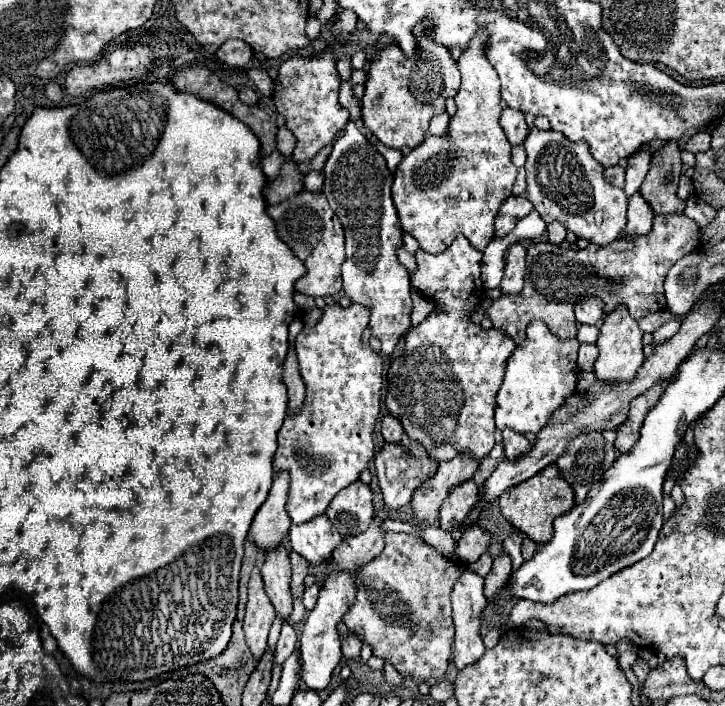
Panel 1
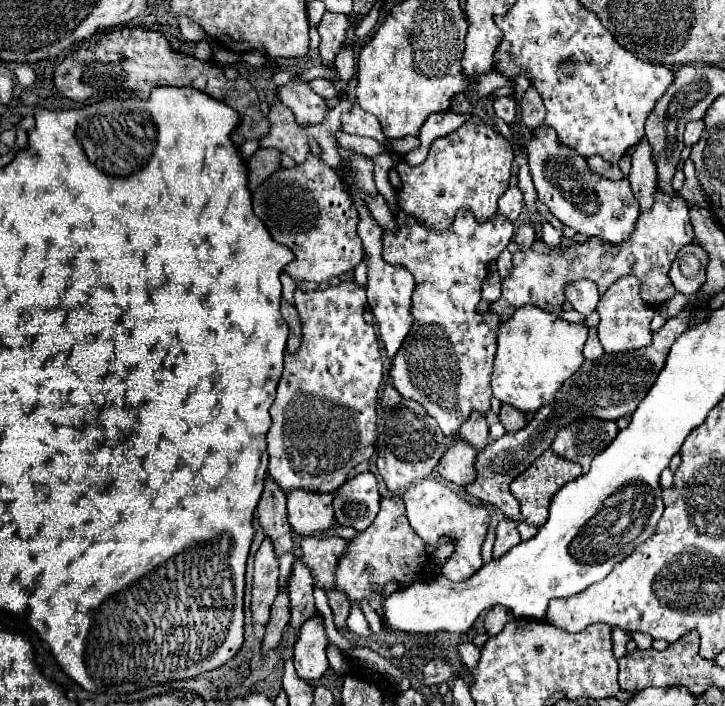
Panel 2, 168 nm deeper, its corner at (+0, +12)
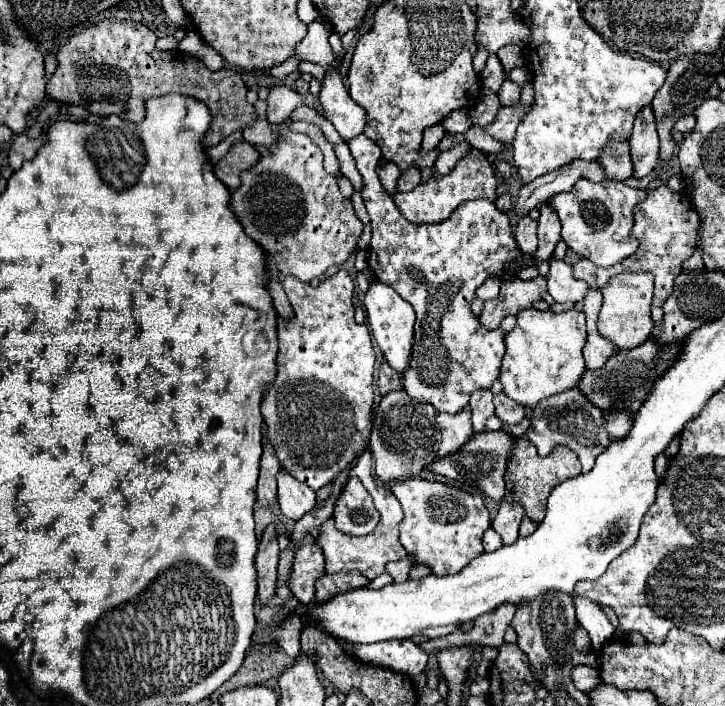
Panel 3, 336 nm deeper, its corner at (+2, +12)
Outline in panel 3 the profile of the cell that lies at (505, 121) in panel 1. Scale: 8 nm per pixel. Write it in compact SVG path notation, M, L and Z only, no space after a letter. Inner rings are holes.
M504 80L502 88L498 90L498 98L502 106L514 106L520 100L520 86L516 86L512 80Z

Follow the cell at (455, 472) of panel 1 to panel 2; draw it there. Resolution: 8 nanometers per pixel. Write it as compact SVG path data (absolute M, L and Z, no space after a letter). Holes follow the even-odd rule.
M472 412L470 418L460 426L458 434L468 440L468 444L472 444L476 450L484 448L488 444L488 424L486 424L486 416L480 412Z

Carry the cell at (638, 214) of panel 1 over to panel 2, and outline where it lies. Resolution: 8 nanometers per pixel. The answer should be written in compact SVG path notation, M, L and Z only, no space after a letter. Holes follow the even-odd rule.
M642 138L630 156L632 160L632 170L628 174L628 180L632 184L634 196L640 202L640 210L646 212L652 208L654 200L654 190L656 190L656 166L652 160L652 148L646 138Z

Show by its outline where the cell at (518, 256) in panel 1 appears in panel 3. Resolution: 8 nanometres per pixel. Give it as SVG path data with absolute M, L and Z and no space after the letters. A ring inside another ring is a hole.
M530 216L520 218L514 236L516 236L518 248L520 248L522 252L526 252L526 254L534 254L538 246L537 221L532 220Z

